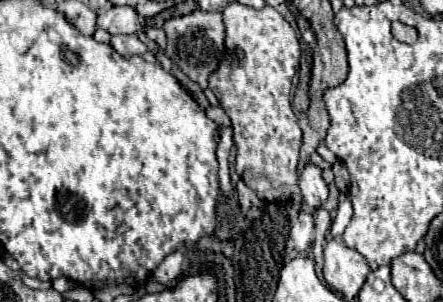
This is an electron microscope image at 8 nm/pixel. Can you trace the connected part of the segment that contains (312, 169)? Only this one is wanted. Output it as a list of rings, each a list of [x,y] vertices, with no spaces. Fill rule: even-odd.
[[[306,163],[298,175],[298,187],[304,197],[304,203],[310,209],[320,209],[320,205],[328,199],[328,185],[322,179],[322,169],[314,163]]]

